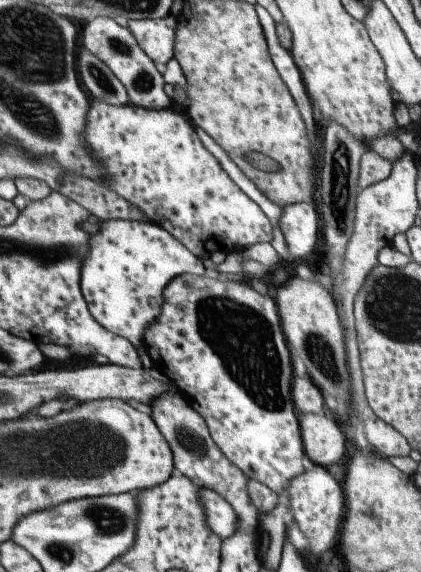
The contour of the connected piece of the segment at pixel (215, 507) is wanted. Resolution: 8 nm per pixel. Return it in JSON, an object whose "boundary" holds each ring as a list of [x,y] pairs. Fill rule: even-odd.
{"boundary":[[[202,490],[202,499],[208,514],[210,527],[223,539],[232,537],[240,528],[234,506],[218,492]]]}

